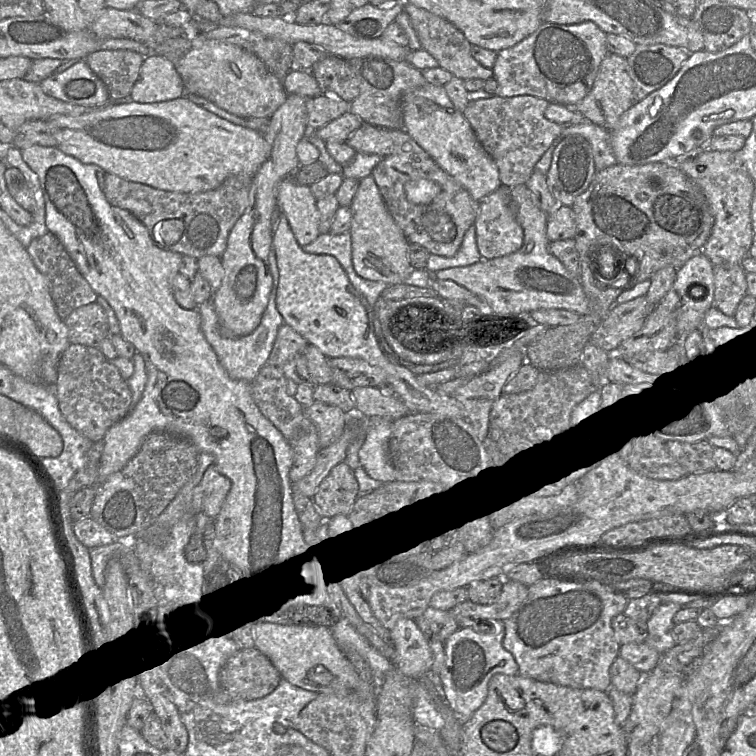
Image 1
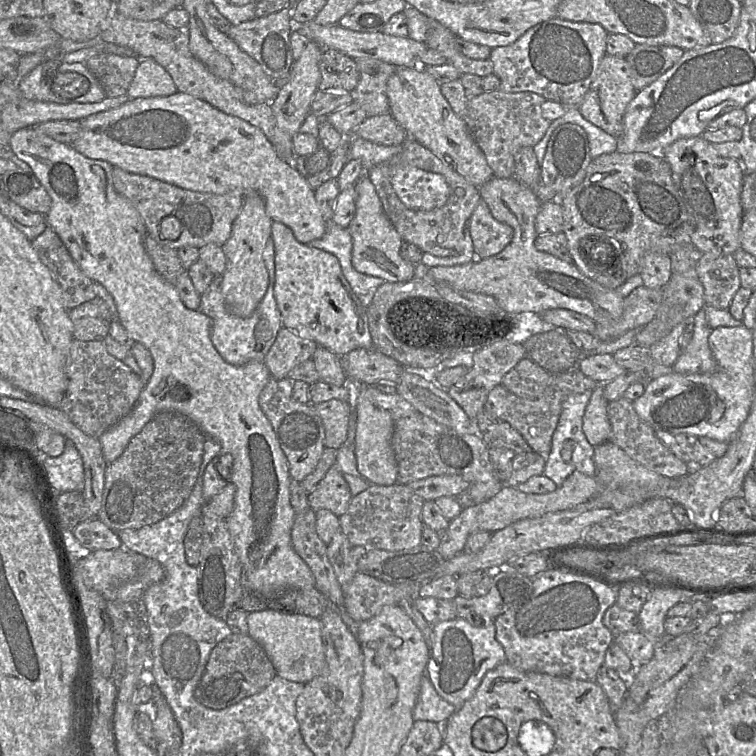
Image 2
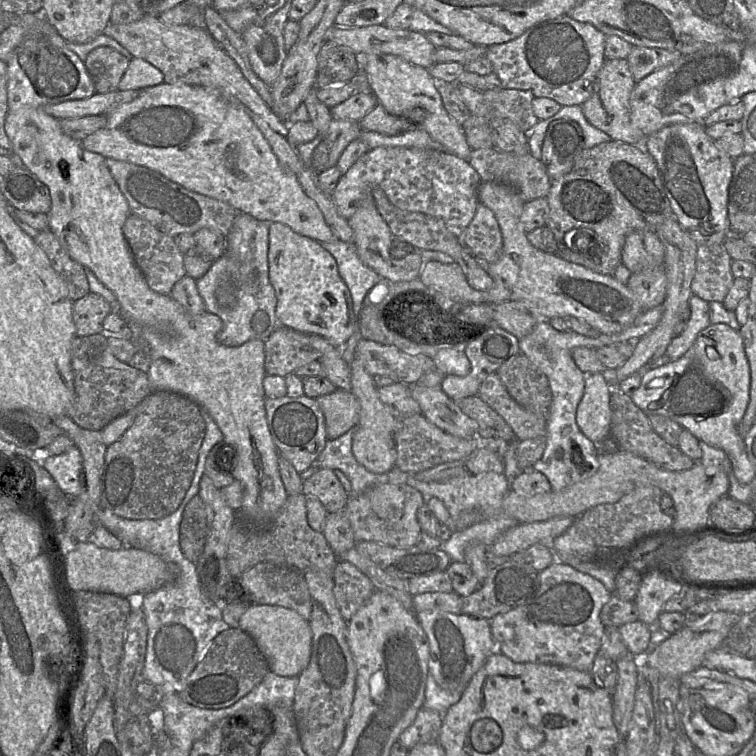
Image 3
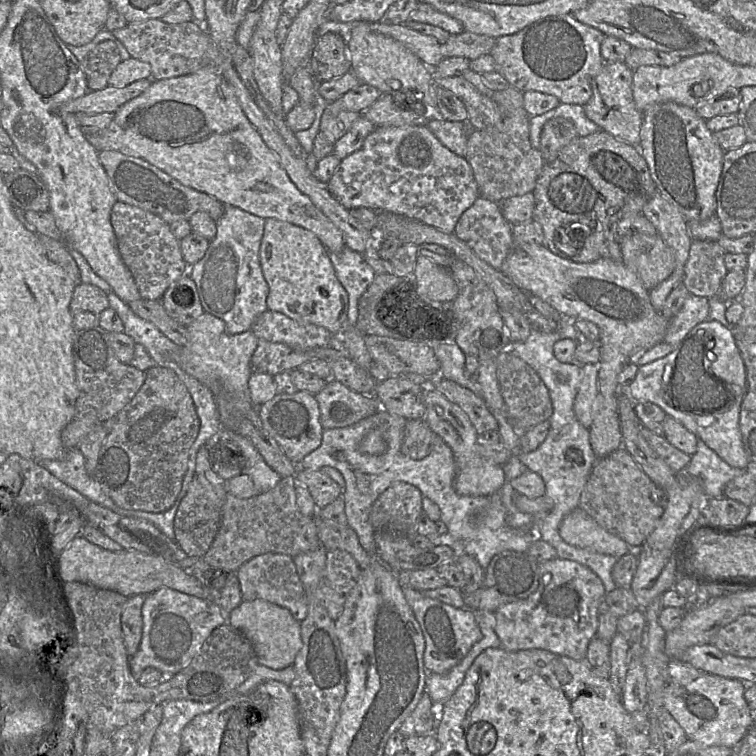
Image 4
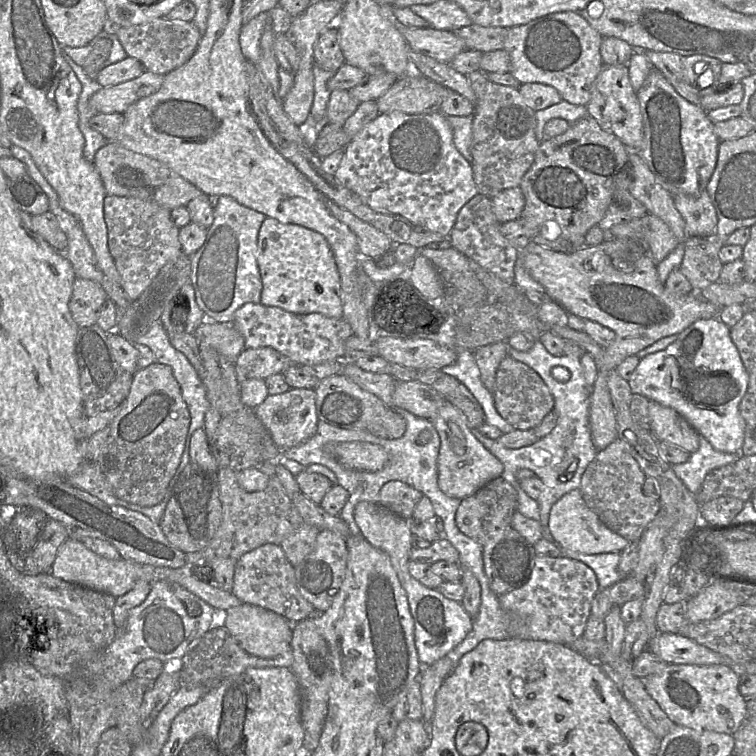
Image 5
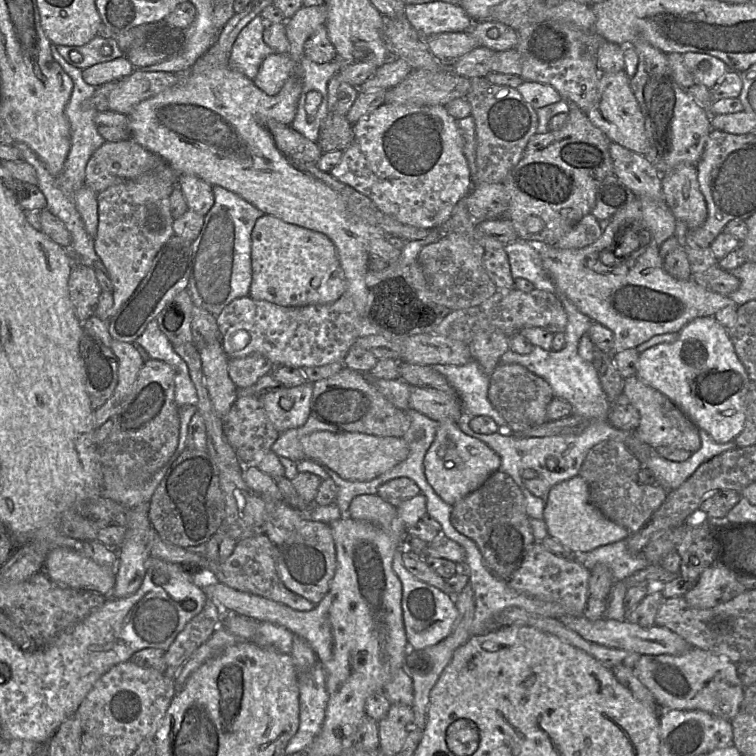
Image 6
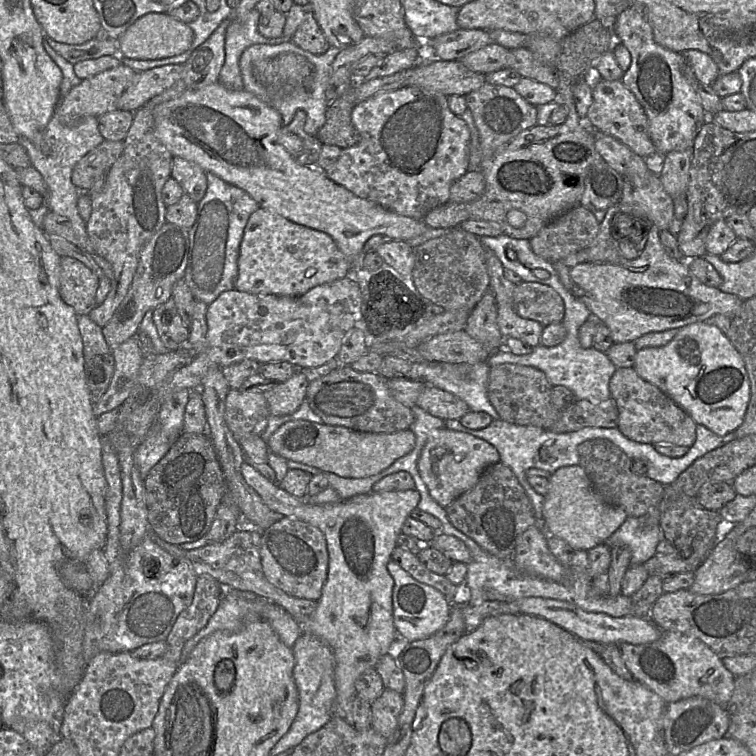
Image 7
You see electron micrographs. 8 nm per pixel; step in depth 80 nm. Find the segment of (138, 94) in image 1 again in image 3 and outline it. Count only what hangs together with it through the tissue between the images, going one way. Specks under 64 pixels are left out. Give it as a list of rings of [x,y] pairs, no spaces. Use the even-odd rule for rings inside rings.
[[[131,58],[118,89],[141,91],[164,82],[164,75],[158,68],[143,59]]]

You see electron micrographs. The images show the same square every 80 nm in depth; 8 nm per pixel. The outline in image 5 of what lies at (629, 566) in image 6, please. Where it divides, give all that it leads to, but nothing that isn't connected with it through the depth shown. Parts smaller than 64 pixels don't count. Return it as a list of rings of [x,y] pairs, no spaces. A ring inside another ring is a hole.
[[[560,546],[562,556],[578,560],[590,567],[598,580],[600,589],[606,589],[620,581],[622,575],[618,569],[620,553],[584,554]]]

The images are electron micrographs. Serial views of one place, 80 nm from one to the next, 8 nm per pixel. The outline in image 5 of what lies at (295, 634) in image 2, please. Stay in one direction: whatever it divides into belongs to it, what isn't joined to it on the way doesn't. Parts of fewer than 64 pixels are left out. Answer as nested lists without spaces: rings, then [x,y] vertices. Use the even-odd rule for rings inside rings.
[[[241,604],[226,612],[224,626],[250,655],[273,659],[291,649],[292,624],[282,615],[250,604]]]

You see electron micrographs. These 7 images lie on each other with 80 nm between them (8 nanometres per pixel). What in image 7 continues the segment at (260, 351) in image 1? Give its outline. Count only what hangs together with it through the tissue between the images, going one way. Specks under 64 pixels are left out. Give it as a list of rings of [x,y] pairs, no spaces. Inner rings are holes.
[[[206,172],[206,179],[207,179],[207,190],[205,196],[200,202],[197,203],[196,220],[194,225],[188,230],[189,253],[188,253],[188,260],[187,260],[184,280],[188,285],[193,297],[196,300],[202,301],[206,305],[209,305],[213,301],[215,301],[221,293],[234,289],[234,283],[238,274],[238,258],[239,258],[240,244],[243,238],[244,229],[251,214],[255,212],[257,209],[259,209],[260,206],[247,192],[223,181],[221,178],[214,175],[213,173]]]

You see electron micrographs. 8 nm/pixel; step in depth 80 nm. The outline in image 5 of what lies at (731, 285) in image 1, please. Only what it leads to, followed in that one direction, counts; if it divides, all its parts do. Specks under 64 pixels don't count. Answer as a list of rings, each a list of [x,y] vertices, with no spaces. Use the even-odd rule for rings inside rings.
[[[687,236],[684,240],[680,270],[689,280],[694,292],[699,293],[719,280],[723,267],[719,258],[721,246],[713,238]]]

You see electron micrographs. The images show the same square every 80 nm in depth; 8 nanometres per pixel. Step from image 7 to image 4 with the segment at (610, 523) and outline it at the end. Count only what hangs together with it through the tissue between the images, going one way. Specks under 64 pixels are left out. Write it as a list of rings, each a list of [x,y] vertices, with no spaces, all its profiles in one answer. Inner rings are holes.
[[[580,507],[564,517],[559,525],[559,534],[572,546],[591,549],[616,558],[632,549],[625,541],[601,527]]]

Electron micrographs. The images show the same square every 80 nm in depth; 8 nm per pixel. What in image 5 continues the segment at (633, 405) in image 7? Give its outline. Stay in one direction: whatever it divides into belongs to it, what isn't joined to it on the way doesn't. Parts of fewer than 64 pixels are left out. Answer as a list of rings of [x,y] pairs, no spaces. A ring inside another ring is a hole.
[[[650,400],[649,418],[649,430],[656,440],[666,441],[690,453],[699,448],[698,432],[674,409]]]

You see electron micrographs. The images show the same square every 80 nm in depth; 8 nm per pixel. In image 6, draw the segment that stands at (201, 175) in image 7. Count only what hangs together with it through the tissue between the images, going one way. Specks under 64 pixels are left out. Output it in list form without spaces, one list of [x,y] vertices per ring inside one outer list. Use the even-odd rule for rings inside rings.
[[[179,174],[178,186],[181,189],[188,209],[205,216],[214,204],[212,186],[204,180],[188,174]]]

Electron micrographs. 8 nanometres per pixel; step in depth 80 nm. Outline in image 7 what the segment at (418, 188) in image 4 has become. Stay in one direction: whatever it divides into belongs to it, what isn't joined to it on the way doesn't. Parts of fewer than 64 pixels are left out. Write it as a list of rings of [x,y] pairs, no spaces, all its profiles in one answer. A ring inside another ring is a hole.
[[[405,86],[393,92],[378,93],[355,104],[351,112],[351,119],[354,127],[360,134],[360,141],[350,148],[343,149],[338,160],[326,169],[326,175],[333,182],[346,188],[357,197],[372,201],[397,214],[417,220],[423,220],[432,209],[450,201],[451,186],[469,170],[470,130],[465,121],[450,110],[446,95],[434,90]]]

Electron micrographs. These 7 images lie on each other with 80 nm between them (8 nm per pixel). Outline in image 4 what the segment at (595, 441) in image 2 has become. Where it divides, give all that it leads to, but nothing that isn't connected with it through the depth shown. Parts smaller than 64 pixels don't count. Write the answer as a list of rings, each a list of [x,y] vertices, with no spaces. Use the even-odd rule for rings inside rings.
[[[583,364],[583,377],[574,402],[574,412],[577,420],[587,429],[593,419],[593,404],[598,393],[598,365]]]

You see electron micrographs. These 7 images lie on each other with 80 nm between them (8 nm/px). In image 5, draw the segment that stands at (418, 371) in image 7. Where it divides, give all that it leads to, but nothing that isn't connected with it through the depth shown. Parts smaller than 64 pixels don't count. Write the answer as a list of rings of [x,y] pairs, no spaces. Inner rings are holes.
[[[454,346],[457,351],[456,361],[441,369],[444,374],[454,377],[462,383],[480,403],[485,413],[486,423],[497,427],[502,434],[514,429],[497,411],[492,393],[484,386],[476,365],[473,352]]]

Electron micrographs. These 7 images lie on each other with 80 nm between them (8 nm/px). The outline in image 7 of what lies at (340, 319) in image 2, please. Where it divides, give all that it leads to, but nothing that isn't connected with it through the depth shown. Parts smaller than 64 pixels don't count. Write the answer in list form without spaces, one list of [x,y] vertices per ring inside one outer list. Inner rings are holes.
[[[259,207],[251,214],[244,229],[234,289],[251,294],[295,297],[349,274],[348,258],[328,234]]]

